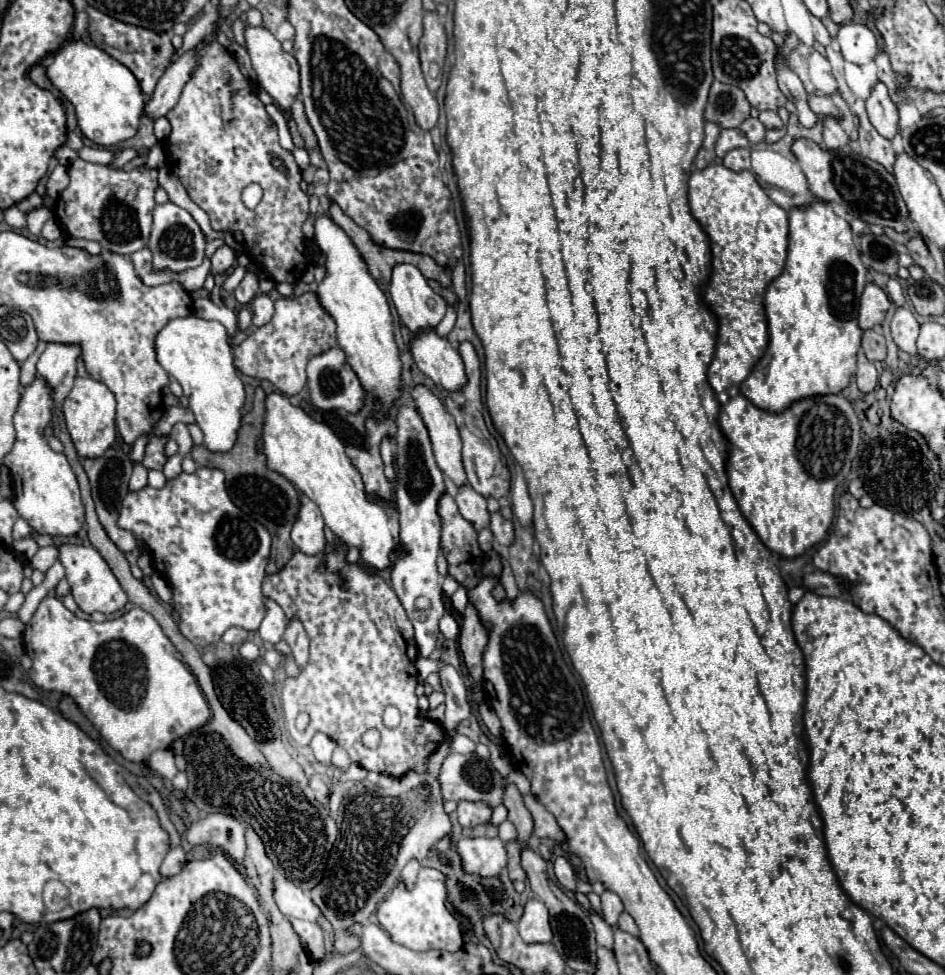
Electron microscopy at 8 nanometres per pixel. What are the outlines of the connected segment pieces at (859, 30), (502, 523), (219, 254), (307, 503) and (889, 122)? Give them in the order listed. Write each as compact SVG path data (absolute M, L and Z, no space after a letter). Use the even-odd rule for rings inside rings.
M857 23L843 25L837 33L837 41L841 45L843 57L857 65L873 61L875 55L879 53L875 33L867 25L857 25Z
M491 513L491 525L489 527L491 527L499 545L509 547L509 543L513 543L513 537L515 537L513 523L507 519L501 519L501 513Z
M229 245L219 247L213 255L211 255L211 273L219 273L219 271L227 271L229 267L233 267L235 263L235 251Z
M299 495L299 515L291 531L291 541L295 547L307 555L321 553L327 545L323 527L325 523L319 507L307 495Z
M877 81L875 87L871 89L871 95L867 97L867 113L869 113L869 121L873 123L873 127L887 139L893 139L897 133L897 121L899 121L899 113L897 113L897 105L891 101L885 83Z

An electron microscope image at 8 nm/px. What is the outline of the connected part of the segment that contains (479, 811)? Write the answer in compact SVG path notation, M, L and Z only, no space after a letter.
M459 801L457 805L457 817L463 827L477 827L481 823L491 821L491 809L485 803L469 803L469 801Z

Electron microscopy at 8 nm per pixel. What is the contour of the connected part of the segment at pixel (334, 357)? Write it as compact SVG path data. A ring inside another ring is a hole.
M333 347L317 357L313 357L307 365L307 379L309 379L309 395L315 407L323 411L331 409L345 409L347 413L357 413L363 405L363 387L355 375L355 371L347 365L345 353L339 347Z

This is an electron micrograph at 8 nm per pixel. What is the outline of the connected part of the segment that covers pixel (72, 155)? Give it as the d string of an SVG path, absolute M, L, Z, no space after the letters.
M63 145L63 147L59 147L59 149L57 149L55 157L57 157L57 161L59 161L61 165L65 165L65 167L67 167L71 161L74 161L78 157L78 153L73 149L69 149L67 145Z

